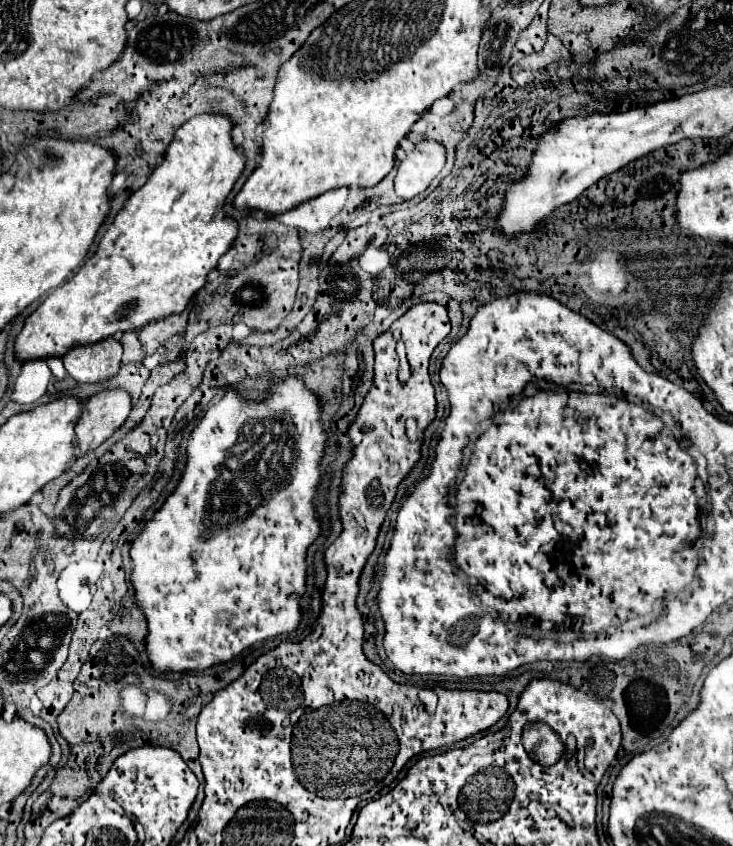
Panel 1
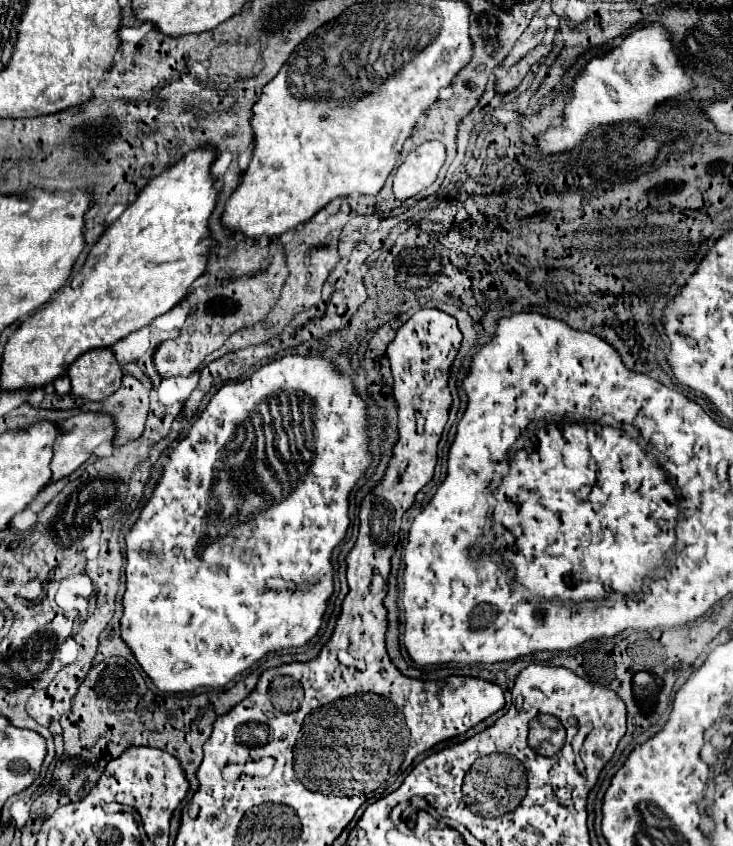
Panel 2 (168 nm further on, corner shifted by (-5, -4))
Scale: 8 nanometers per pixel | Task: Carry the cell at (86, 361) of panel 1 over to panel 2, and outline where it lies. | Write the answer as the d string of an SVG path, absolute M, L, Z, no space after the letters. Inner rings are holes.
M97 348L79 356L71 368L71 392L87 400L103 400L121 388L123 370L111 348Z

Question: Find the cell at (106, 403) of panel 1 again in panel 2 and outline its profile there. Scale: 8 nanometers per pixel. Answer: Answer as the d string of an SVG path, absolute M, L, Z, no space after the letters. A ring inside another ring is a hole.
M79 412L67 420L63 420L61 424L61 436L55 442L55 456L51 462L51 470L53 470L53 480L65 478L71 472L75 472L81 464L85 464L91 456L93 450L103 444L103 442L113 442L115 438L115 420L103 412Z

